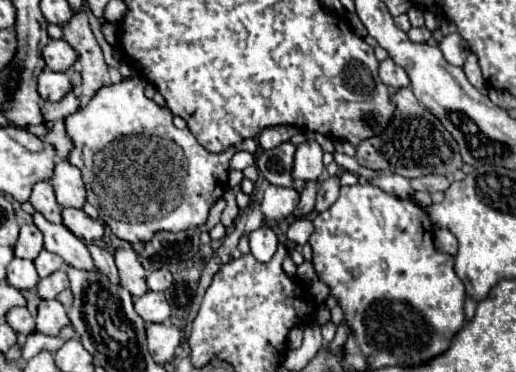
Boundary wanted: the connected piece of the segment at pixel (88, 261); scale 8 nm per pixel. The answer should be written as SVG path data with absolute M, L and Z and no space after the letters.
M39 213L33 215L33 221L41 229L41 233L45 235L45 249L47 251L59 255L67 265L71 265L75 269L81 269L81 271L95 269L93 257L89 257L87 245L81 239L77 239L65 225L49 223Z

